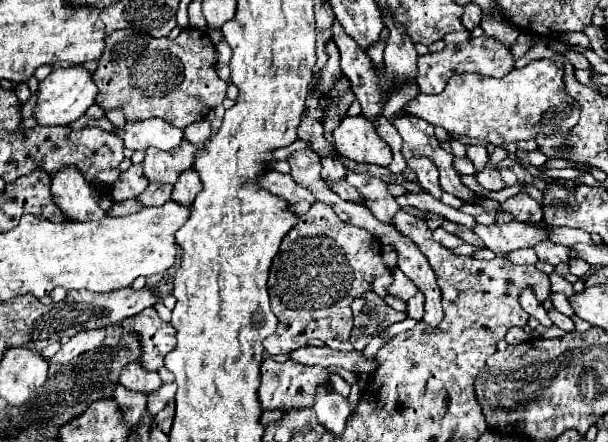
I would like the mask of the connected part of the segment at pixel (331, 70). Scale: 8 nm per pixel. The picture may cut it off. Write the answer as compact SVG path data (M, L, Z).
M333 41L327 43L327 53L329 53L329 61L327 65L323 67L323 71L319 73L321 79L319 79L319 93L327 93L327 89L331 89L337 79L341 77L341 65L339 65L339 51L337 51L337 45Z

